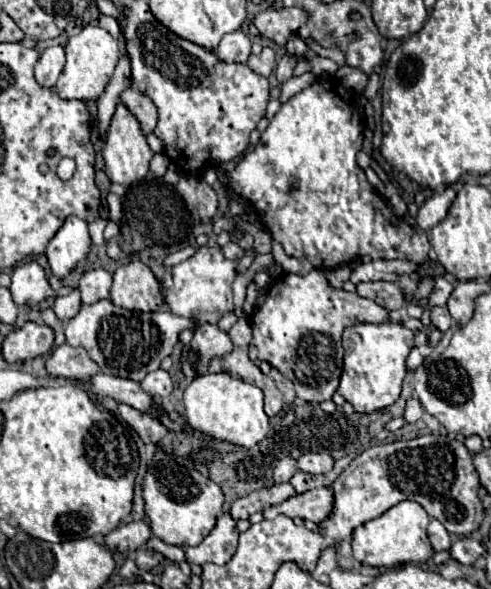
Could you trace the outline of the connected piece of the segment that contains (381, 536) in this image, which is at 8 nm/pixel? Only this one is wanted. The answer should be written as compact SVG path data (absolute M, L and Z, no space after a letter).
M399 502L381 518L365 522L353 532L353 556L369 566L395 566L403 562L429 562L433 548L427 538L429 516L417 502Z

